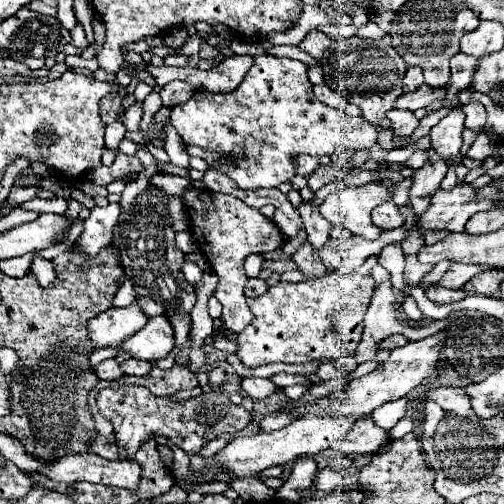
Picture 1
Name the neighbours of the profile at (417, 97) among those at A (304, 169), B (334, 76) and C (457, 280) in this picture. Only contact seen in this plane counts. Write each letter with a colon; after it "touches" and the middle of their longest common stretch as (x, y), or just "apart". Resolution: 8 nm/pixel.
A: apart
B: touches (396, 99)
C: apart

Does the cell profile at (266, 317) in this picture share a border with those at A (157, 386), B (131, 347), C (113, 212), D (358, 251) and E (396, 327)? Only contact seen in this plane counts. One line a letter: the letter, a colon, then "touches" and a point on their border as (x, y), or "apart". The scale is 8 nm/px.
A: apart
B: apart
C: apart
D: touches (354, 269)
E: touches (363, 319)

